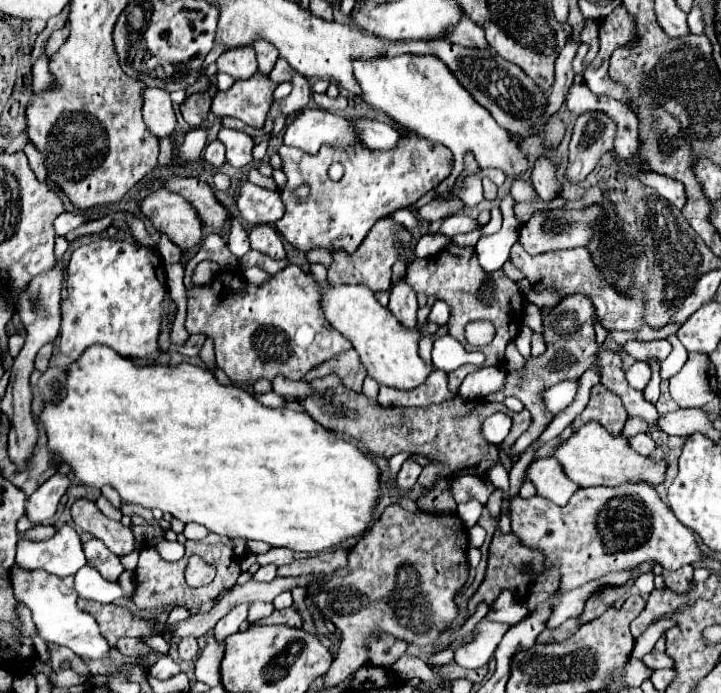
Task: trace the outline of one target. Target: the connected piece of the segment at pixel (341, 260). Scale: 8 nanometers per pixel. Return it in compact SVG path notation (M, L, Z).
M391 217L377 221L377 225L373 225L373 229L369 231L369 237L365 237L365 241L361 243L361 249L357 249L357 253L345 255L345 253L333 253L333 265L329 267L329 281L335 285L341 283L361 283L367 285L371 291L389 291L391 285L391 267L397 263L399 259L399 249L397 243L403 245L403 253L407 257L407 261L413 261L413 251L411 251L411 233L399 225L397 221L393 221Z

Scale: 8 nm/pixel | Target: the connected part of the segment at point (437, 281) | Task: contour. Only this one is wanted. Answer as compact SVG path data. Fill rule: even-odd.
M449 243L441 253L427 259L415 259L405 273L405 283L413 287L417 295L435 295L451 305L451 317L448 322L449 335L463 343L467 351L483 351L483 365L503 365L505 347L515 339L517 329L523 319L523 297L515 281L507 279L503 271L487 273L479 261L473 247L459 247ZM469 321L489 321L495 327L495 337L489 345L475 347L465 339L465 327Z

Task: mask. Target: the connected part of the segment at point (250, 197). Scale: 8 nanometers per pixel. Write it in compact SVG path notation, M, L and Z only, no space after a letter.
M249 181L239 185L237 209L241 217L251 225L273 225L283 217L283 203L277 191L261 189Z

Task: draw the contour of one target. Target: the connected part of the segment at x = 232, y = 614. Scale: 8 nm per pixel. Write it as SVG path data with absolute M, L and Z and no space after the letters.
M247 603L233 607L233 609L231 609L223 619L219 619L217 625L213 627L215 641L217 641L221 647L225 647L225 639L227 639L229 635L237 633L237 631L239 631L239 625L241 625L243 621L247 621L247 607L249 607Z

